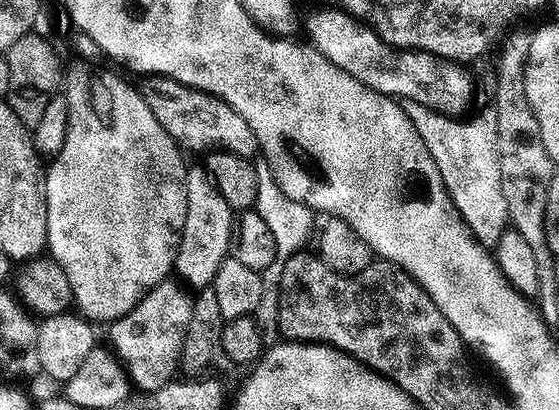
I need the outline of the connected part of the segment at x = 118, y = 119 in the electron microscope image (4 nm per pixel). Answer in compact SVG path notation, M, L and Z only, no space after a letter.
M75 59L73 65L66 67L63 72L63 95L69 113L67 114L67 134L63 138L63 146L57 155L52 157L53 164L43 176L43 191L45 194L45 217L47 218L47 234L45 242L48 255L63 270L67 276L67 282L71 286L73 304L76 311L90 322L105 320L112 322L118 320L123 314L127 314L137 303L145 297L145 293L155 285L161 283L170 275L173 268L173 257L179 239L179 233L185 221L185 173L186 165L181 165L182 149L173 141L171 134L159 126L155 114L151 114L151 106L147 106L145 99L141 97L136 87L132 88L121 76L100 68L100 63Z

